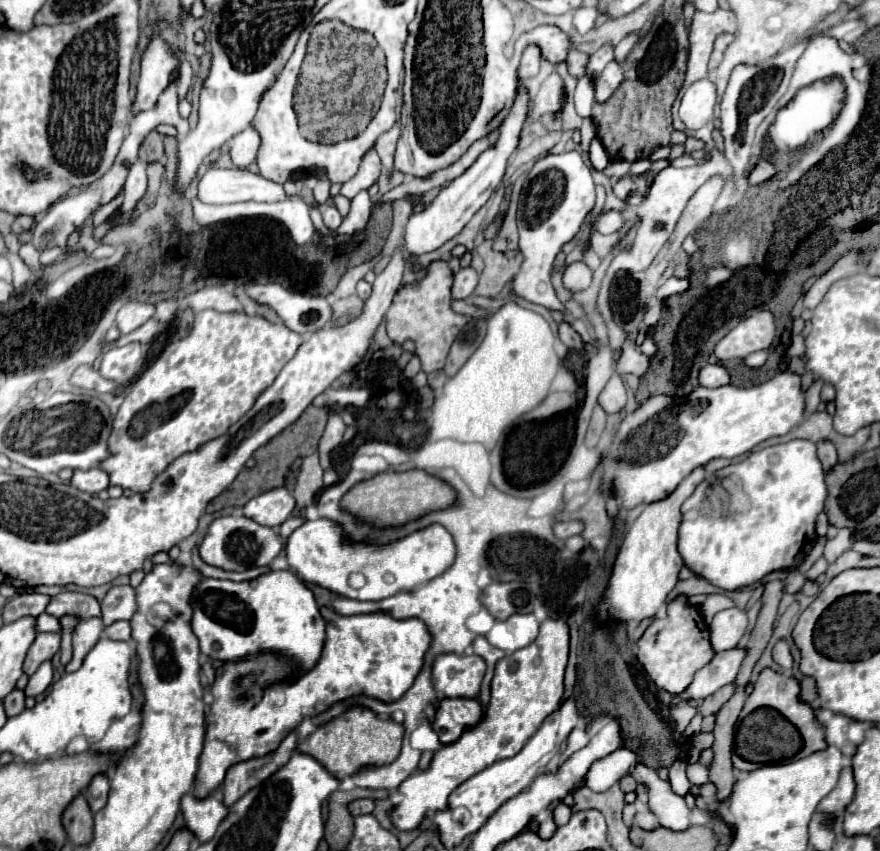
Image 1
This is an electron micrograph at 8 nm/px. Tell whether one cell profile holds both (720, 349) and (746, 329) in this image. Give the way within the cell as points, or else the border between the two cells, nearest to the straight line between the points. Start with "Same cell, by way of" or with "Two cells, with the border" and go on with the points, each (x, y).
Same cell, by way of (733, 337)

